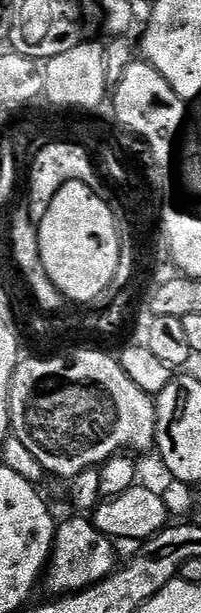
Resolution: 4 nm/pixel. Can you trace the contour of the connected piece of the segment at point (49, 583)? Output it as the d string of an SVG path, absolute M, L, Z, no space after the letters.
M85 515L70 516L70 521L65 521L56 526L53 534L53 552L49 554L49 563L43 570L43 585L50 589L53 595L70 595L82 593L85 589L98 585L100 581L106 581L118 568L117 553L114 542L100 533L95 528L92 520Z

